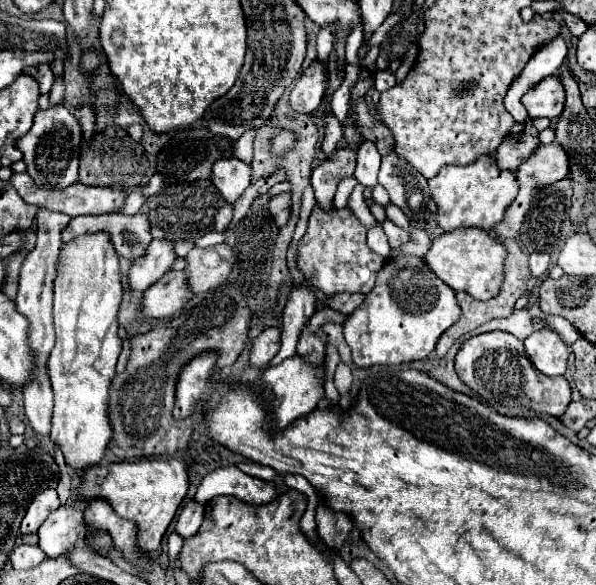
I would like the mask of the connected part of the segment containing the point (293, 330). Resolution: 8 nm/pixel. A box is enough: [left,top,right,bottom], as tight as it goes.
[270,287,316,365]

